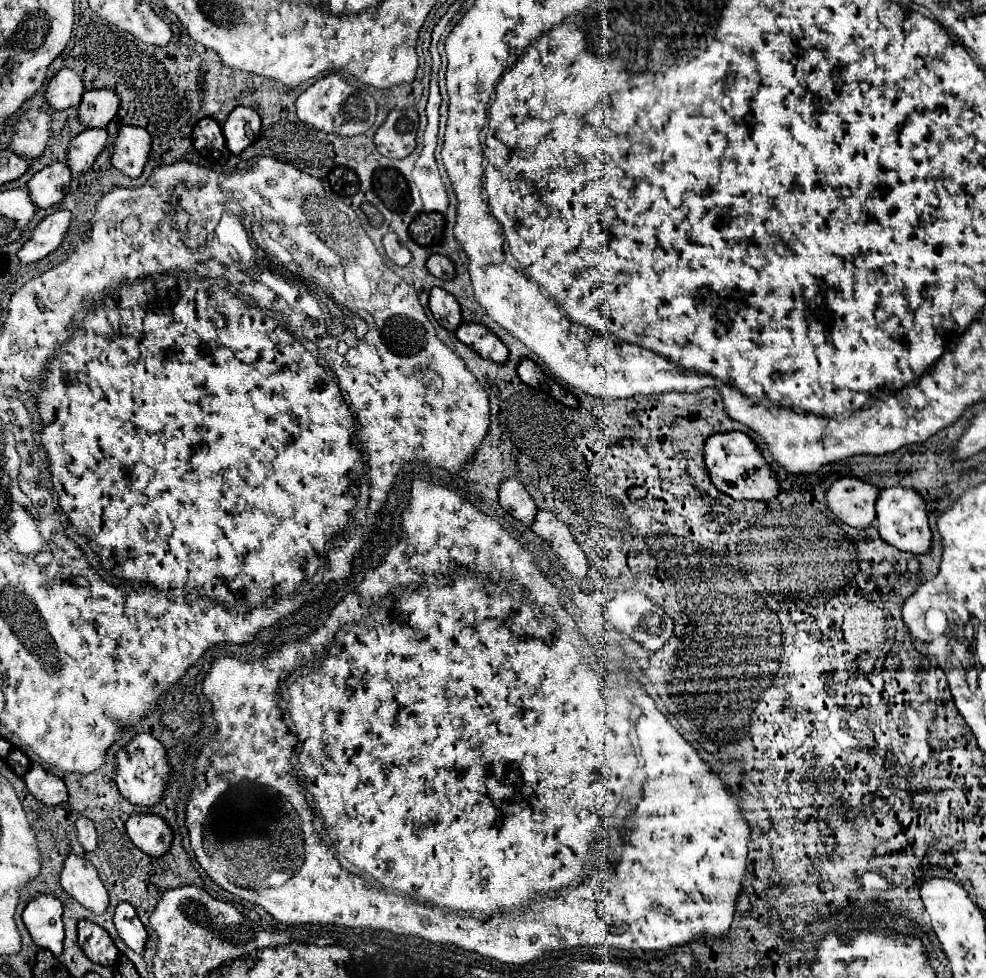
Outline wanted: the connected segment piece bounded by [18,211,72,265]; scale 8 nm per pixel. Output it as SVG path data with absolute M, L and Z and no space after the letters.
M56 211L56 213L48 215L46 219L42 219L36 225L32 237L18 251L20 263L26 265L32 261L40 261L48 253L56 251L70 227L70 219L72 219L70 211Z

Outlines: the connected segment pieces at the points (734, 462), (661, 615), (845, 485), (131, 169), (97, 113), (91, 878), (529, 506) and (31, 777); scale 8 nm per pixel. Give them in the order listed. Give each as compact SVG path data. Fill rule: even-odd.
M716 433L706 439L704 445L704 463L708 467L710 481L716 485L718 491L730 495L732 499L756 499L756 501L770 501L778 493L776 475L770 471L768 463L756 449L754 441L740 433Z
M644 591L616 593L608 605L608 619L614 623L614 629L650 651L658 651L674 629L672 619Z
M838 477L826 491L828 509L850 527L868 527L874 517L878 489L856 477Z
M122 127L116 141L114 141L114 153L112 153L112 165L126 173L128 177L136 179L140 177L152 149L152 137L146 129L140 127Z
M108 89L86 91L80 103L80 121L86 127L106 127L118 113L120 97Z
M70 853L60 873L60 883L68 895L94 913L104 913L108 907L108 891L104 889L96 867L86 859Z
M508 477L500 483L500 505L516 519L520 519L526 525L532 525L534 515L538 511L536 503L532 501L530 493L526 491L526 487L516 479L516 477Z
M32 765L24 775L24 781L28 791L46 805L58 805L68 797L64 781L42 765Z

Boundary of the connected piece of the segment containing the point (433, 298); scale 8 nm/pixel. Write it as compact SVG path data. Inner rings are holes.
M434 287L430 291L430 311L434 319L448 331L456 331L460 325L460 305L448 291Z

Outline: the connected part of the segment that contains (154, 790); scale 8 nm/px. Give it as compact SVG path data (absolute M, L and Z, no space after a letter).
M150 733L134 735L128 745L124 745L116 751L116 777L114 777L114 781L118 785L118 791L130 803L136 803L142 807L156 803L164 793L168 773L170 773L170 767L166 761L166 751L164 751L162 743L158 739L154 739Z

